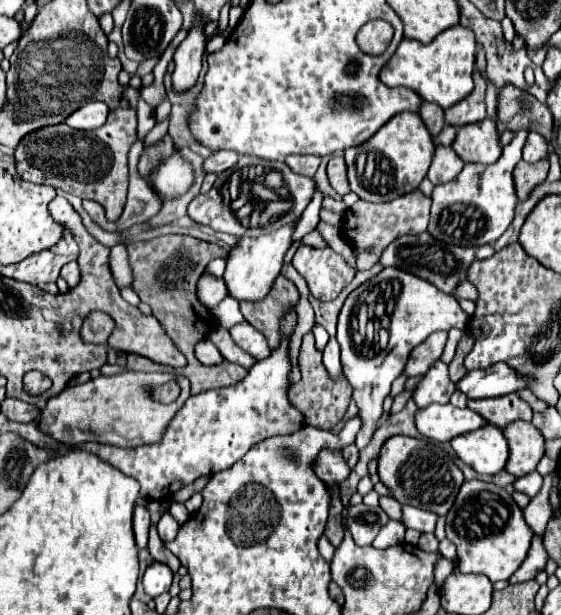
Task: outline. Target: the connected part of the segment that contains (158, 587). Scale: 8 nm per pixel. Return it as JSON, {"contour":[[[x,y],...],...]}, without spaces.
{"contour":[[[153,562],[151,566],[147,566],[147,570],[143,574],[145,592],[151,598],[157,598],[159,594],[167,592],[169,586],[171,586],[171,580],[173,580],[171,568],[167,564],[161,564],[161,562]]]}

